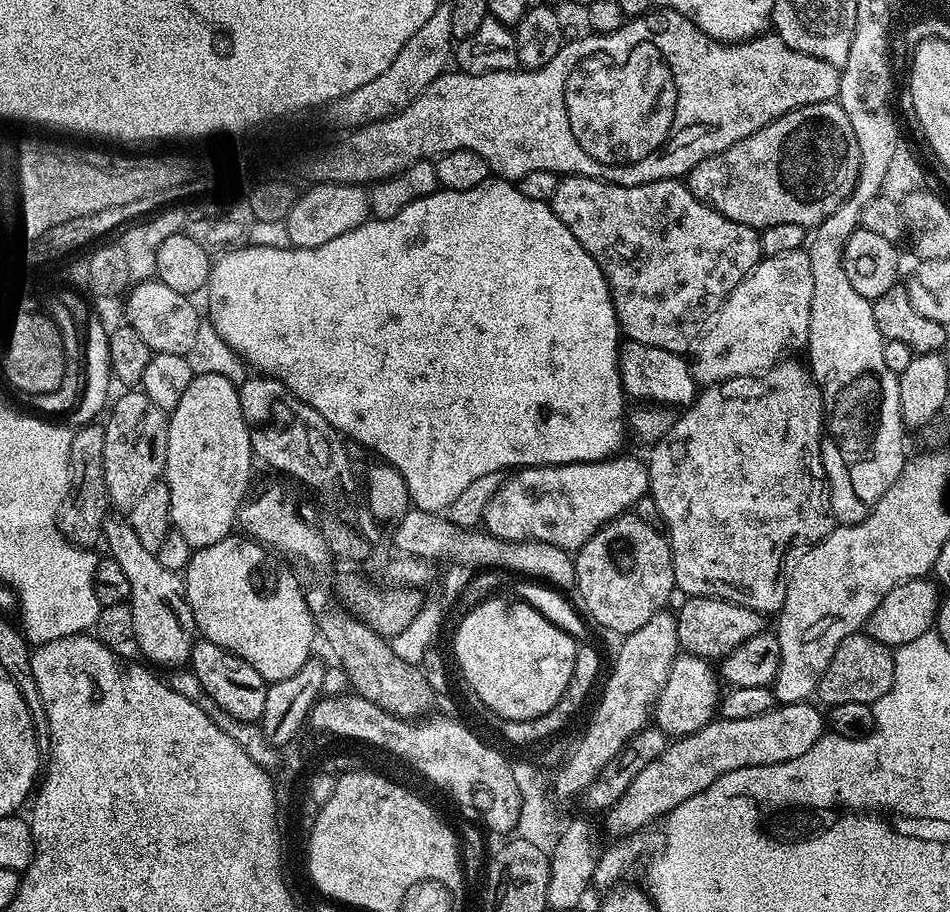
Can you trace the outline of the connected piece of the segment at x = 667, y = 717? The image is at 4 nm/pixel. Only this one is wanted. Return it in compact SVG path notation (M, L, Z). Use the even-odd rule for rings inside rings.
M680 654L673 662L669 677L655 702L655 723L672 738L694 734L698 729L712 723L718 712L721 695L717 669L701 656Z

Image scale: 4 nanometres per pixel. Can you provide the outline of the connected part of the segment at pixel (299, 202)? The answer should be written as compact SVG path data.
M313 183L308 193L297 195L296 204L286 217L290 230L290 242L293 248L313 248L323 246L338 238L338 234L346 234L354 230L370 216L370 196L359 184Z

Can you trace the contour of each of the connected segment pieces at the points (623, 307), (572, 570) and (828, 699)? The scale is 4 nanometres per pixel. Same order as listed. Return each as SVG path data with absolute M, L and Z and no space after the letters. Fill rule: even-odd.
M568 174L557 179L556 189L550 203L554 214L558 214L558 218L562 218L562 222L568 227L570 234L574 234L574 238L578 238L578 242L582 242L582 246L588 251L590 258L594 258L594 262L598 262L602 274L608 279L608 287L612 289L612 301L616 307L616 316L620 320L621 333L627 339L642 342L646 346L658 346L662 350L681 354L687 353L695 344L701 327L708 320L708 316L714 314L714 310L719 308L720 303L731 294L734 286L738 286L738 282L742 282L742 278L746 278L746 274L750 274L753 266L762 259L760 232L757 229L746 226L742 222L734 222L730 218L726 218L721 212L716 211L715 208L704 204L688 189L687 183L681 182L679 179L655 180L649 184L625 186L609 184L606 180L594 180L590 176Z
M412 506L408 513L395 521L392 540L396 543L395 551L406 556L417 556L423 560L441 562L448 559L452 564L469 564L472 570L501 570L521 572L521 577L535 578L547 582L554 588L568 590L576 582L576 562L565 548L550 546L537 540L500 540L488 532L473 530L468 526L445 518L435 512L424 512Z
M863 631L855 632L840 643L834 650L834 658L830 658L830 666L826 666L826 674L822 674L818 689L819 703L824 706L845 704L846 702L862 702L875 704L882 694L890 690L894 682L894 652L889 645L878 642Z

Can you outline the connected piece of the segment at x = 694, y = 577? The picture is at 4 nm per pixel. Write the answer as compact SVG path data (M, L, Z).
M785 358L755 378L705 387L696 399L673 419L670 430L666 430L663 438L651 445L652 453L646 456L648 491L657 503L659 519L668 537L668 545L672 548L676 588L684 591L685 597L713 596L719 600L741 604L761 614L779 613L780 607L786 602L788 585L784 559L787 558L792 544L811 546L832 533L832 494L828 491L828 475L824 472L824 459L820 453L820 442L824 435L824 403L818 402L820 388L816 379L801 361L800 364L796 358Z

